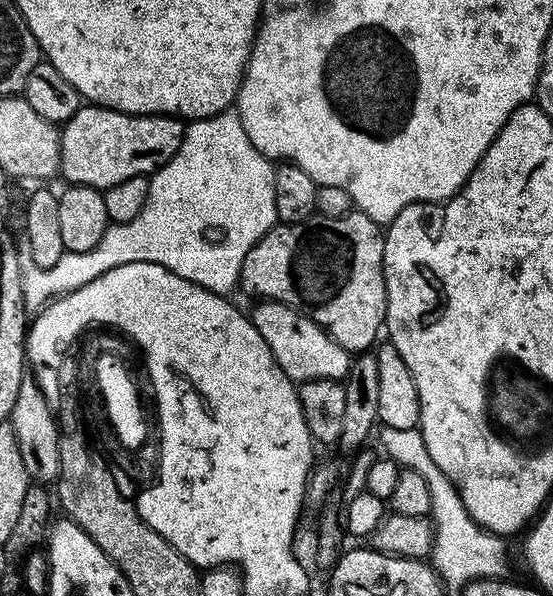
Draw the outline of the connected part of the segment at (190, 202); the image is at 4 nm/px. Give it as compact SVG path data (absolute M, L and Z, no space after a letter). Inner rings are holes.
M237 110L221 111L207 119L193 120L186 127L180 149L176 149L174 156L149 176L150 188L144 209L140 209L132 221L111 223L104 237L100 237L88 253L67 251L56 265L41 267L32 261L25 237L17 240L20 281L27 312L37 313L49 303L96 281L96 277L104 277L104 273L129 263L155 263L176 273L176 277L184 277L184 281L192 281L218 295L229 296L230 290L238 287L240 269L244 265L244 257L248 257L248 249L252 249L252 245L256 245L256 241L260 241L260 237L278 223L274 168L275 164L261 155L252 141L248 141L248 133L244 133Z

